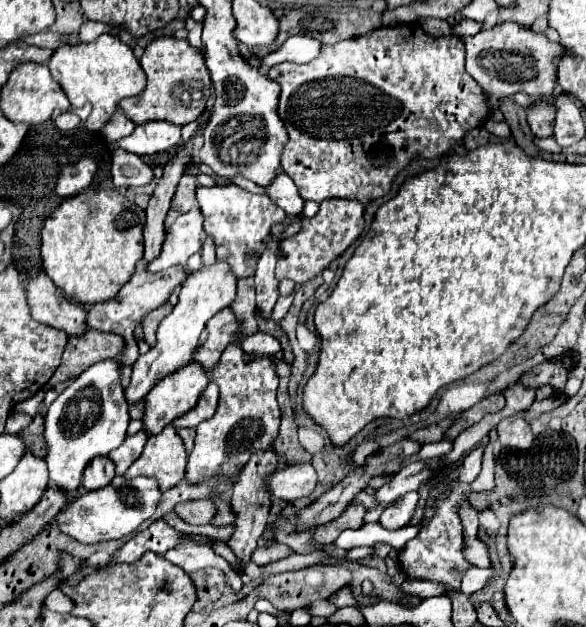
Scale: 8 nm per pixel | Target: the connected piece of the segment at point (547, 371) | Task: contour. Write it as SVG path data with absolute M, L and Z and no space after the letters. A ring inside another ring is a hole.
M548 360L548 362L542 362L542 364L530 368L528 372L524 372L518 378L518 384L526 386L526 388L540 388L544 384L550 384L552 388L562 392L566 386L566 380L568 380L568 370L562 366L562 362Z

